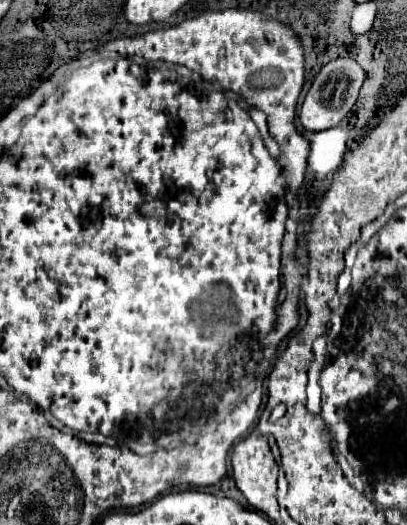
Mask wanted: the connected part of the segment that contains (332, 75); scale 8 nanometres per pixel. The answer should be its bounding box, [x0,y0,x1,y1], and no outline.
[300,57,366,131]

